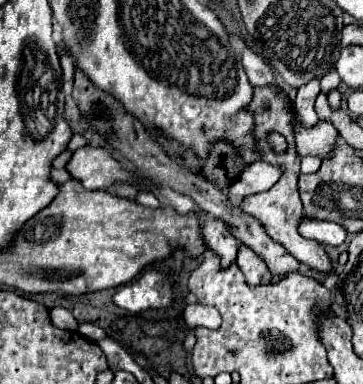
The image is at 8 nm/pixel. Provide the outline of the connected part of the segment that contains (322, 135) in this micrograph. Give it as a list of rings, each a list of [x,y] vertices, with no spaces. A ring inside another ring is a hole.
[[[294,112],[292,126],[296,136],[296,154],[300,154],[300,158],[312,154],[324,160],[334,152],[334,142],[338,140],[340,134],[330,120],[318,120],[318,124],[314,124],[312,128],[306,128],[300,122],[300,116]]]

